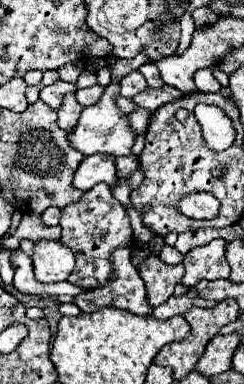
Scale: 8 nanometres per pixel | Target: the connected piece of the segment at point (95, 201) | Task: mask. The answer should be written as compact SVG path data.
M98 183L94 189L86 191L78 203L70 205L62 213L62 237L60 241L68 245L76 255L76 267L68 275L68 283L78 285L82 289L96 289L104 287L112 277L112 263L110 255L118 247L132 247L136 245L132 237L130 217L122 203L118 203L106 183Z

